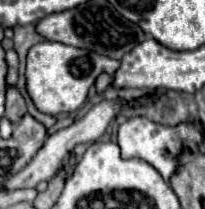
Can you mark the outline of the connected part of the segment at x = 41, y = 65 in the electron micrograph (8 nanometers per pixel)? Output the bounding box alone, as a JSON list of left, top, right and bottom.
[26,42,120,116]

